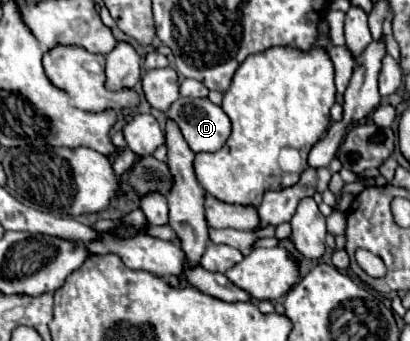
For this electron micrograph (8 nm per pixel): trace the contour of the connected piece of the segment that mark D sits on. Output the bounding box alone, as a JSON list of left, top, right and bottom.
[166,97,232,153]

